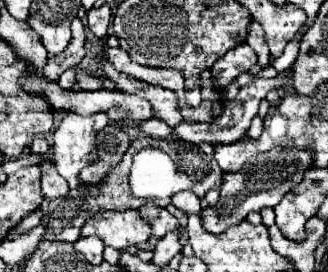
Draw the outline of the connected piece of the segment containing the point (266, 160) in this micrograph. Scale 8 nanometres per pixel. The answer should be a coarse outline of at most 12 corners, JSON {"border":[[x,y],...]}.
{"border":[[271,148],[223,176],[203,226],[221,234],[273,208],[311,168],[308,150]]}

